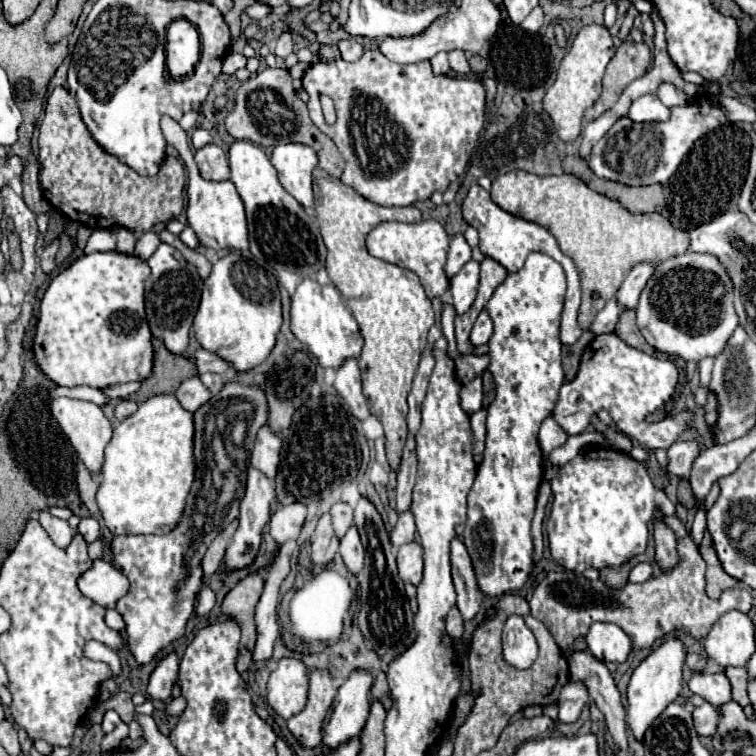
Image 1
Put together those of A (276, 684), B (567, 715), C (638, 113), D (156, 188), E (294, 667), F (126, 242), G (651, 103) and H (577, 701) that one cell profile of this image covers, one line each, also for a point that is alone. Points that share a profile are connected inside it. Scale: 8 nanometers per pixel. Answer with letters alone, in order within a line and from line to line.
A E
B H
C G
D
F

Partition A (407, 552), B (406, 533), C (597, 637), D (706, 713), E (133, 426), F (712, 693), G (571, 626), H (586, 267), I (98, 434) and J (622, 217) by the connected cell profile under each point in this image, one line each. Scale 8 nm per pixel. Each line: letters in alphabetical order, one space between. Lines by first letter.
A
B
C
D
E
F
G
H J
I

